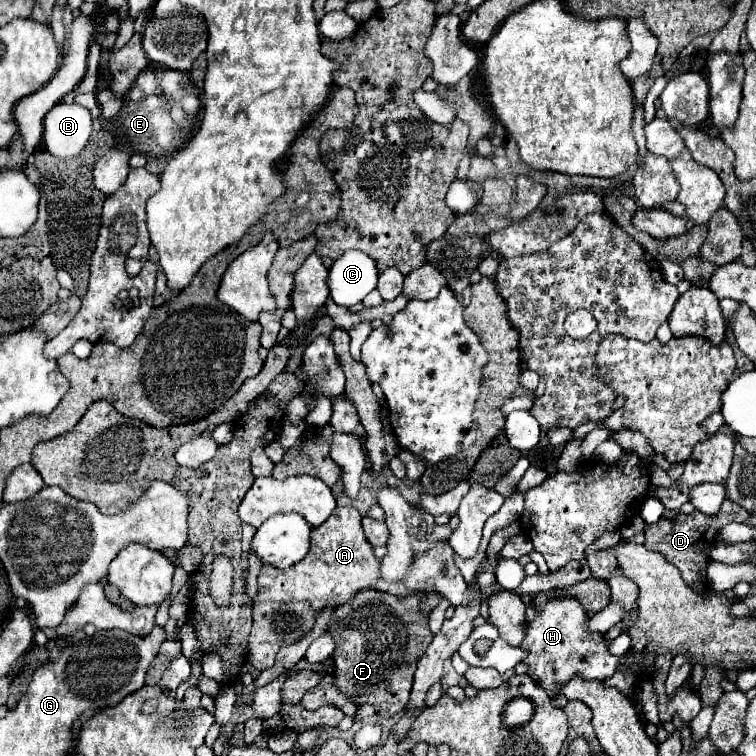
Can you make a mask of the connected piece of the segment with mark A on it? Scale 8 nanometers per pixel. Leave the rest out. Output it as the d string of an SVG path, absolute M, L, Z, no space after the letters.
M336 507L324 525L312 529L310 544L308 557L290 569L280 571L270 565L260 569L258 601L252 607L254 623L248 639L248 661L258 671L274 665L282 645L292 645L310 633L320 609L346 605L360 589L374 587L380 579L380 559L364 537L362 515L356 507Z

